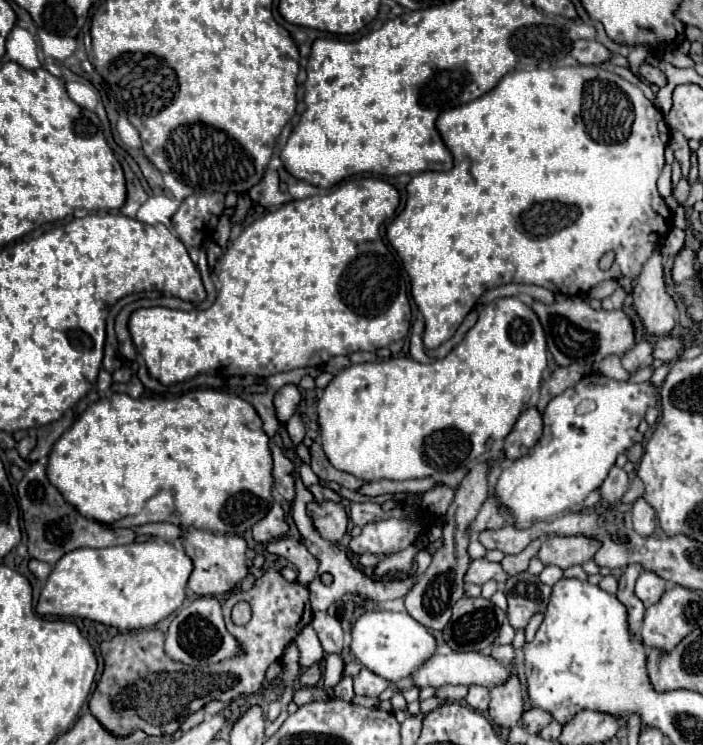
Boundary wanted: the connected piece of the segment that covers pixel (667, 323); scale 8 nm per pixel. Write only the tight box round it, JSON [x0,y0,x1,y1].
[633,252,675,336]

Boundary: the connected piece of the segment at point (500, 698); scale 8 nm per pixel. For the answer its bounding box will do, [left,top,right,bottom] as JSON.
[489,668,523,728]

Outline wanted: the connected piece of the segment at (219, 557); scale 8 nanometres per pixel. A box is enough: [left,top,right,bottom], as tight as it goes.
[183,528,262,596]

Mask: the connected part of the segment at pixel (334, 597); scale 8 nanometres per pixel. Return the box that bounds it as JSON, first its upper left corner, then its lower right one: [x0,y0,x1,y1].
[293,470,432,612]

